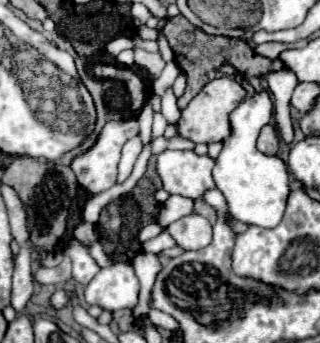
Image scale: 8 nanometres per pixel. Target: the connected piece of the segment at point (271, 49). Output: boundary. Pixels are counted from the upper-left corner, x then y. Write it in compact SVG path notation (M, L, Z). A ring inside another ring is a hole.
M264 43L264 45L256 45L254 51L268 57L268 59L278 59L278 55L290 47L292 45L288 45L288 43Z

